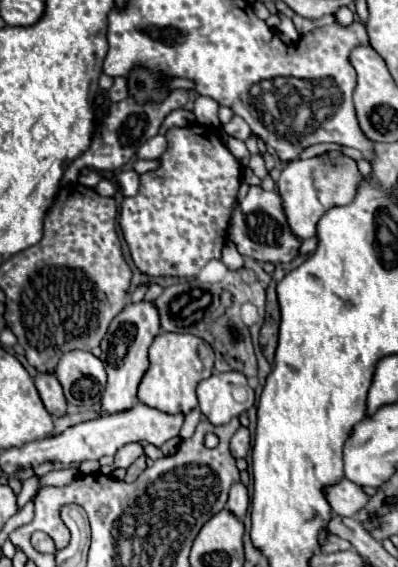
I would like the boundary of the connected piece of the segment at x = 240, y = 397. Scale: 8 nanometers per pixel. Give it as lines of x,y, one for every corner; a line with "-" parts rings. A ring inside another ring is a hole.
235,370
223,374
215,372
201,380
197,384
197,398
203,416
215,426
227,424
231,418
247,412
255,402
247,378

